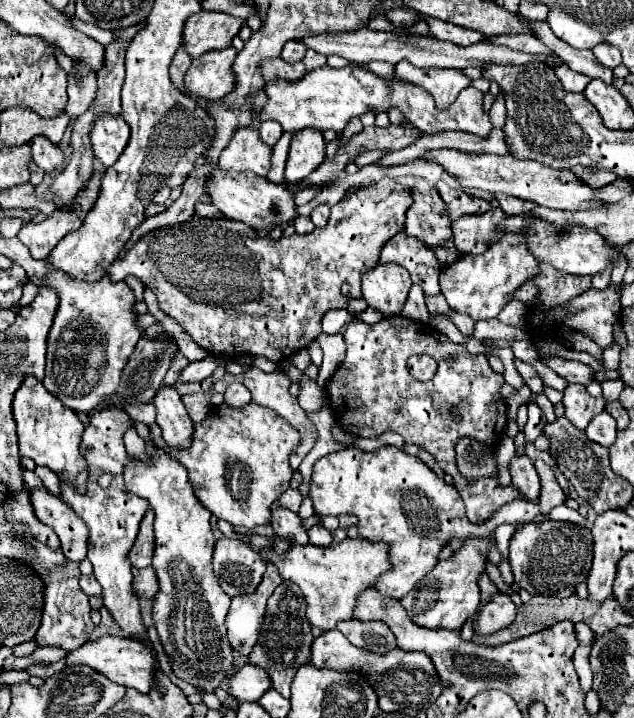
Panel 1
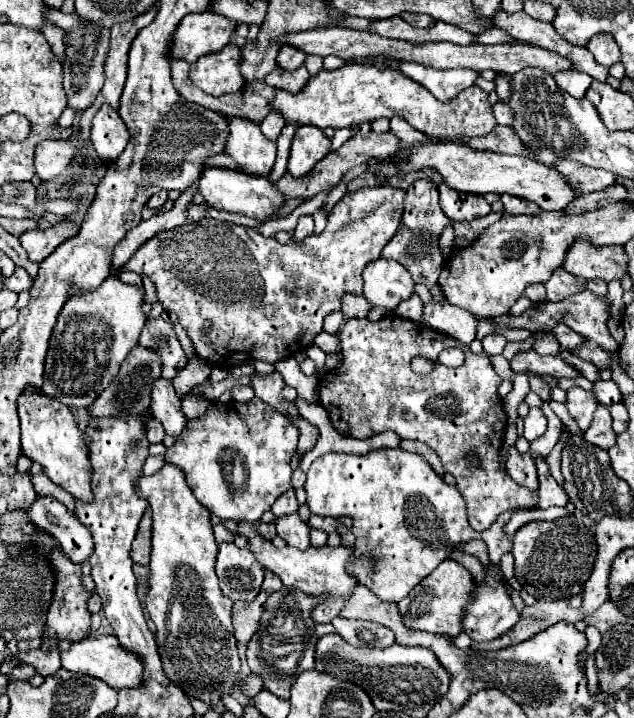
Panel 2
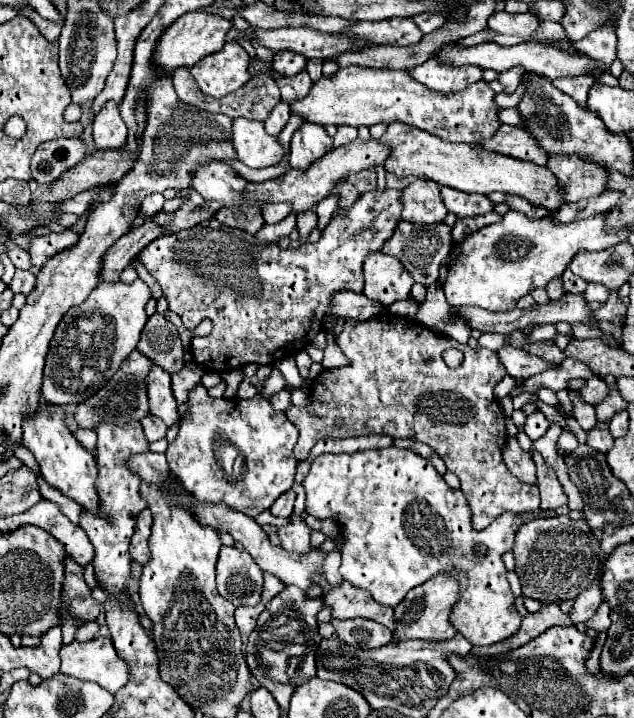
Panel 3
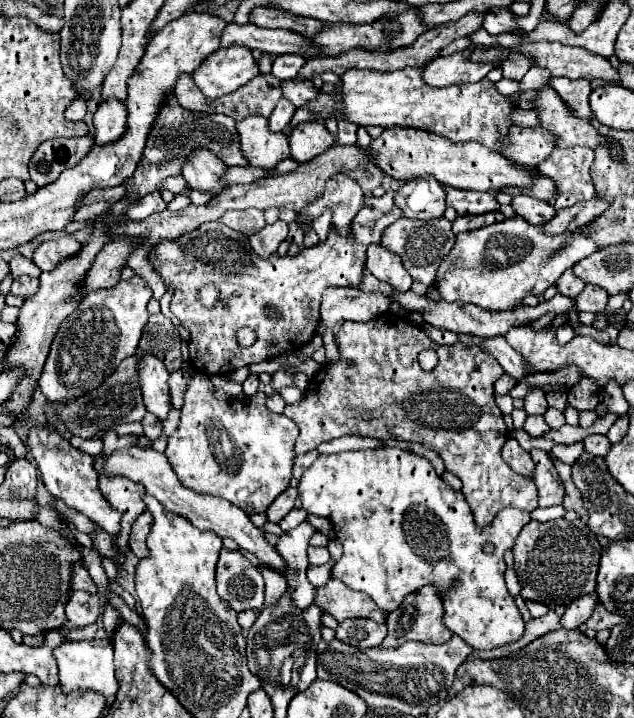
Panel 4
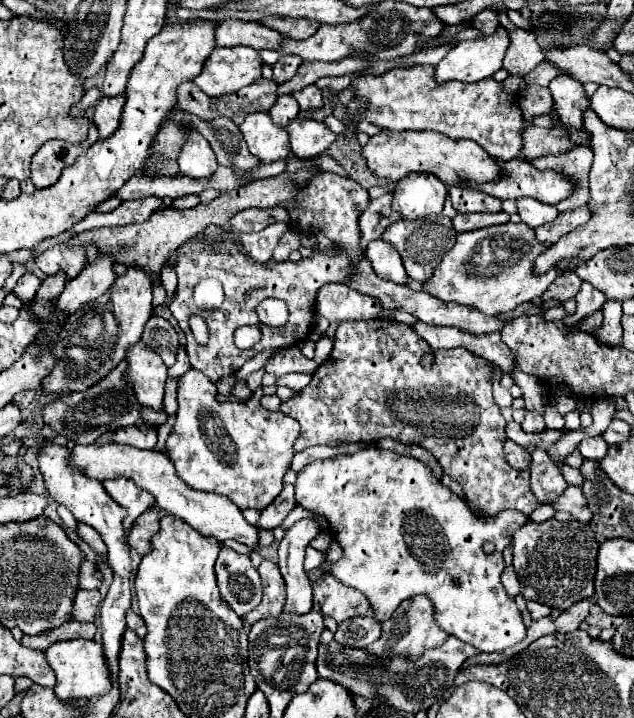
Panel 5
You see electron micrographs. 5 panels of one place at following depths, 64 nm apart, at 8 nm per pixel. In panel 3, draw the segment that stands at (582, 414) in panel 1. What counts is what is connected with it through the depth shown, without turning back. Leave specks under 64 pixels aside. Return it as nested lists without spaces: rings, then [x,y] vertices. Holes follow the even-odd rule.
[[[570,390],[570,400],[572,400],[572,408],[574,408],[572,414],[574,414],[574,418],[578,420],[578,424],[580,424],[586,432],[592,430],[594,424],[596,424],[594,406],[588,404],[588,402],[584,402],[584,400],[578,396],[576,390]]]

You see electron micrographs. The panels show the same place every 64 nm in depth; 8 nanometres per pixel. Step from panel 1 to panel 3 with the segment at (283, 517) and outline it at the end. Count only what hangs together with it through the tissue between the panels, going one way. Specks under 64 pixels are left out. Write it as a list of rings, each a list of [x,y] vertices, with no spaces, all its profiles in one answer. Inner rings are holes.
[[[290,516],[290,522],[278,528],[278,536],[282,540],[282,548],[306,554],[310,550],[310,528],[302,522],[300,516]]]

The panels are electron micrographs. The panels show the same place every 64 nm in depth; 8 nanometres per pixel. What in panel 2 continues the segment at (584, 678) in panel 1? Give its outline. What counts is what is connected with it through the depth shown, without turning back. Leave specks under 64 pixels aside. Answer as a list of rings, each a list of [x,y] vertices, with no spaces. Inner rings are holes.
[[[587,626],[585,635],[588,640],[588,645],[586,649],[578,655],[579,667],[584,673],[586,671],[585,662],[587,658],[595,653],[602,643],[602,634],[594,626]]]

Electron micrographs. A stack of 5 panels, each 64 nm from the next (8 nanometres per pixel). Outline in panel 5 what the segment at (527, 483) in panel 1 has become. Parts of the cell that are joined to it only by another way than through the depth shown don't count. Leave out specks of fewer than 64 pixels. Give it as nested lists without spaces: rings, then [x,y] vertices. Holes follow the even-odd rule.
[[[506,440],[504,442],[504,458],[506,458],[506,462],[512,466],[512,468],[516,468],[516,470],[528,470],[530,468],[530,454],[526,452],[526,448],[522,448],[522,446],[518,446],[516,442],[512,442],[512,440]]]

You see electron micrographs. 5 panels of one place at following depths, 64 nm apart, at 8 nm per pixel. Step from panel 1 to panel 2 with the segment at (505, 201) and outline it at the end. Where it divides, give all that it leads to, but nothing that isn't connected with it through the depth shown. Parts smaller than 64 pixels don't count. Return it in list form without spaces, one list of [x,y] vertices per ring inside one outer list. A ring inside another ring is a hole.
[[[502,194],[500,196],[502,204],[504,204],[504,212],[508,214],[538,214],[540,208],[528,200],[520,200],[516,196],[508,196],[508,194]]]

